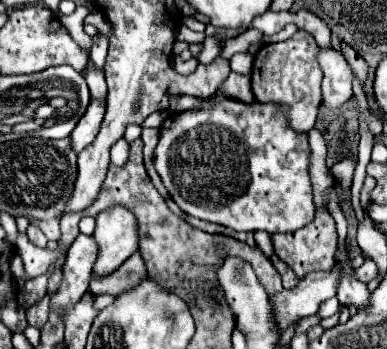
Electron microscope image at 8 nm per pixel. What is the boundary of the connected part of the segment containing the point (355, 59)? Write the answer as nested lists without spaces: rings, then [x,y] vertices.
[[[341,44],[341,48],[343,48],[343,54],[345,54],[349,66],[353,68],[353,72],[359,76],[361,82],[365,82],[365,78],[367,78],[367,64],[365,64],[365,60],[353,48],[349,48],[345,44]]]

